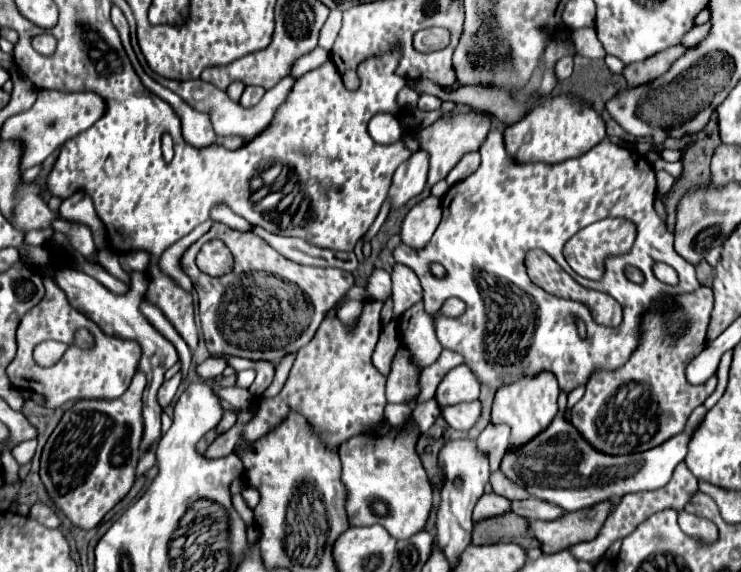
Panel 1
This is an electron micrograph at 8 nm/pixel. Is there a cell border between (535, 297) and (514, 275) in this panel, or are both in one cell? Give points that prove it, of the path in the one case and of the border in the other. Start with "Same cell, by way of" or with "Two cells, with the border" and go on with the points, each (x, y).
Same cell, by way of (536, 295)

